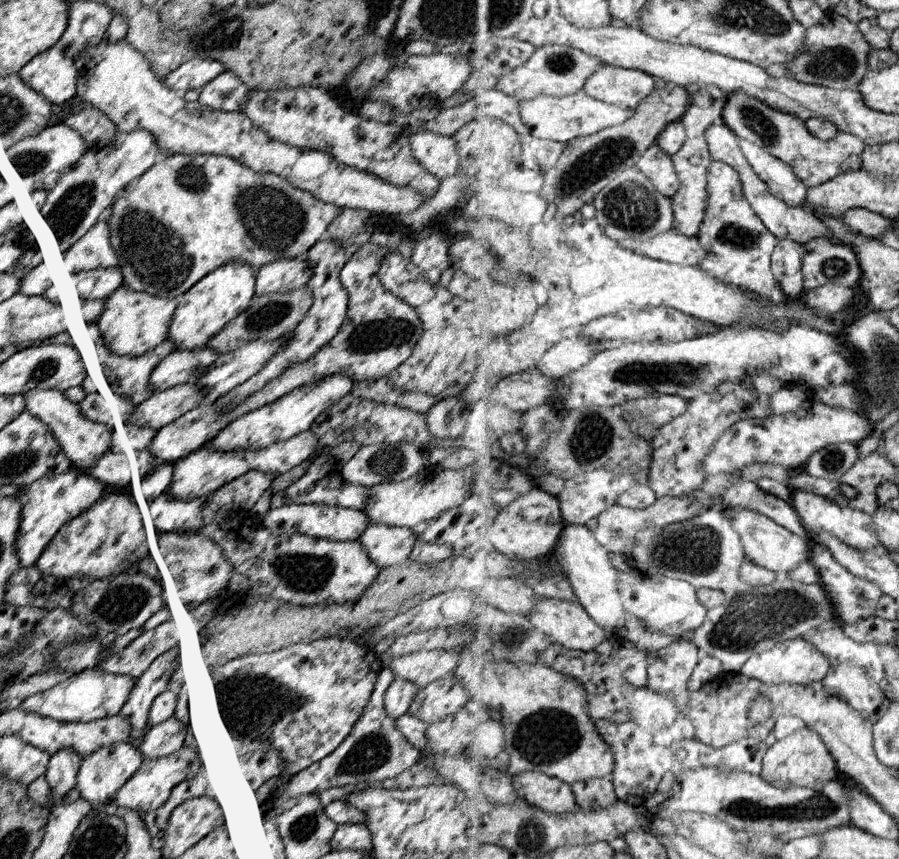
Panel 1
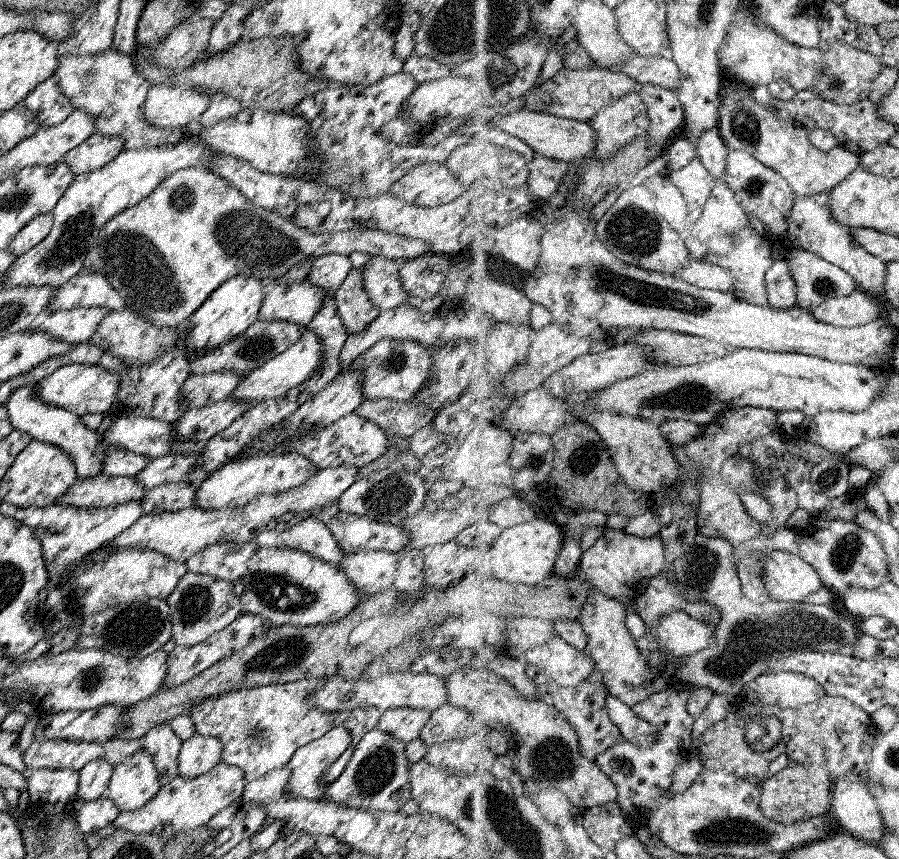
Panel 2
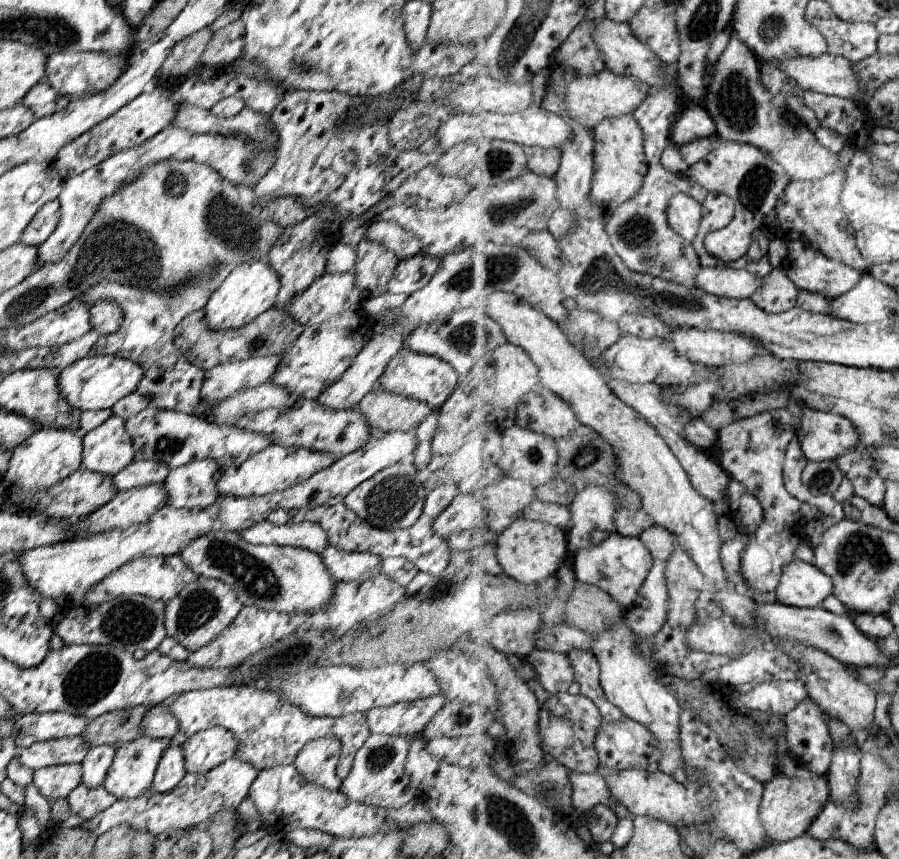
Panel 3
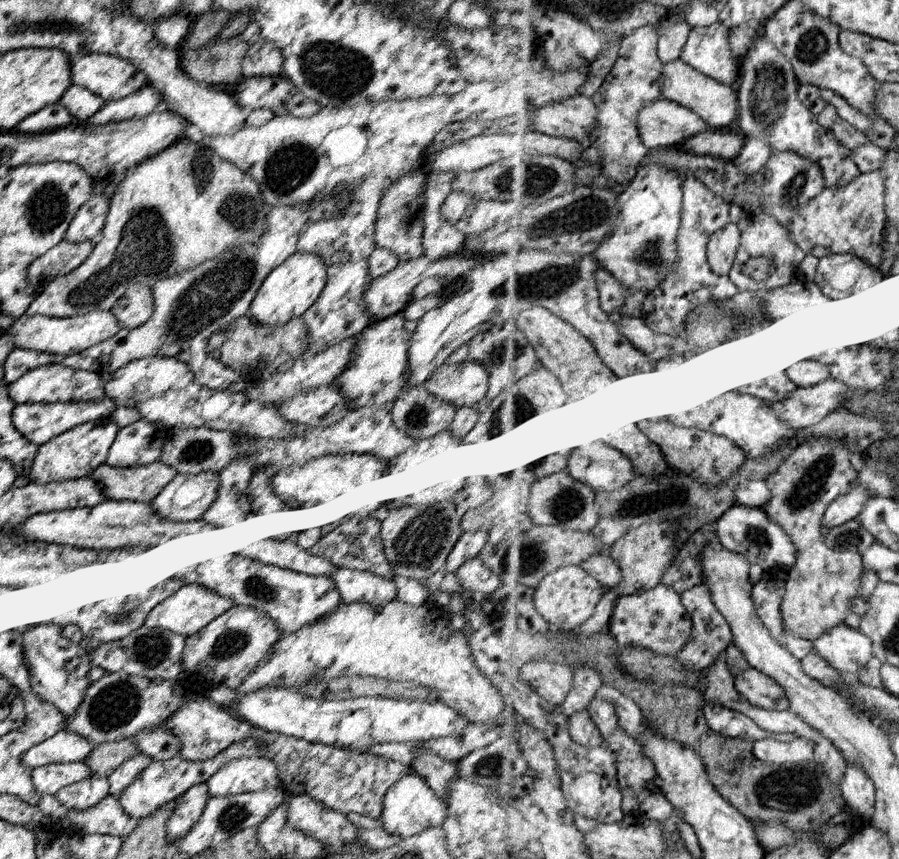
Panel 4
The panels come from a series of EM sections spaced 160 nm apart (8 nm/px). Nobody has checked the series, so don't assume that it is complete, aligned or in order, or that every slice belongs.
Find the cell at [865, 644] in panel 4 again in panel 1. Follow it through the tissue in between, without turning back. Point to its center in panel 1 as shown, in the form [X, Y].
[772, 547]

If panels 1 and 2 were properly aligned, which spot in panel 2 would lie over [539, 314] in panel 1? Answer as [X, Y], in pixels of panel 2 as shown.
[537, 339]

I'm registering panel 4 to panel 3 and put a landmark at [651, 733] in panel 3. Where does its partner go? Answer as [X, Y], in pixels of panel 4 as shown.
[675, 784]

